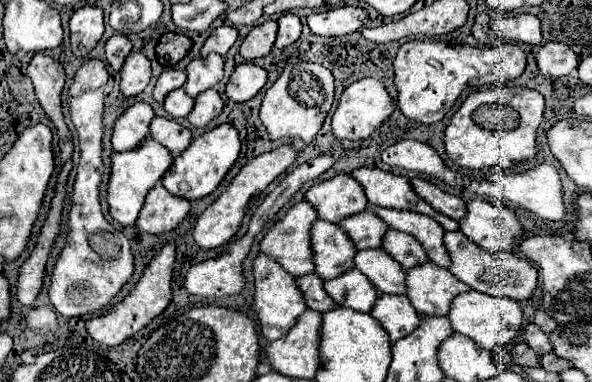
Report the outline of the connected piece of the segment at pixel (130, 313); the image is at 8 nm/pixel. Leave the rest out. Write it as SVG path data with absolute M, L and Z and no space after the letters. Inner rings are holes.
M165 244L155 258L147 264L145 272L141 274L141 278L137 280L137 284L131 288L129 296L125 300L121 300L119 304L115 304L111 310L107 310L101 316L89 318L85 328L87 334L97 340L99 344L105 346L117 346L123 340L131 338L137 330L141 330L143 326L147 326L153 318L157 318L167 304L171 302L171 276L173 276L173 262L175 262L175 246L173 244Z

